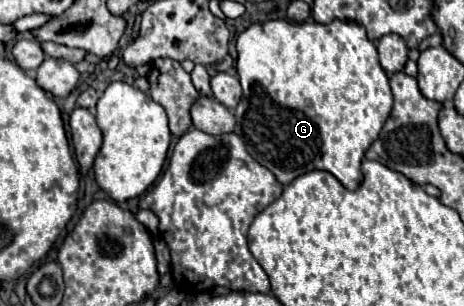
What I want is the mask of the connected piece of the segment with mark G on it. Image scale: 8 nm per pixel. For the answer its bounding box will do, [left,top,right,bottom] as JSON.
[235,20,393,190]

